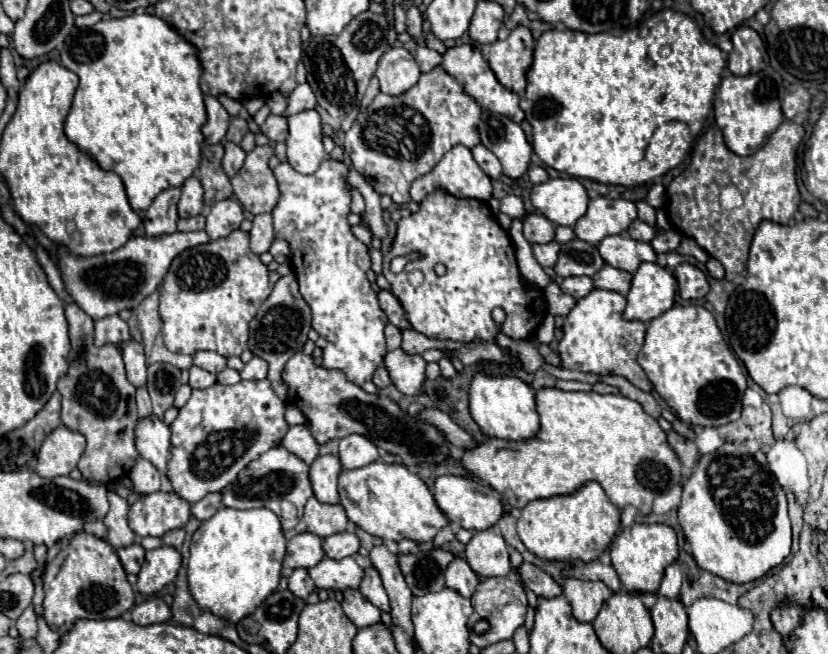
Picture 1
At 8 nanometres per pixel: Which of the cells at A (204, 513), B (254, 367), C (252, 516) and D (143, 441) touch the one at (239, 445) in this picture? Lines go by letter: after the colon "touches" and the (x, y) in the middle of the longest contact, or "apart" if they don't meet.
A: touches (205, 495)
B: touches (253, 379)
C: apart
D: touches (169, 450)

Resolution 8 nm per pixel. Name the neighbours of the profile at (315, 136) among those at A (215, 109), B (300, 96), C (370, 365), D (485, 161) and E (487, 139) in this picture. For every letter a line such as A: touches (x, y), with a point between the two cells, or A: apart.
A: apart
B: touches (300, 111)
C: touches (305, 173)
D: apart
E: apart

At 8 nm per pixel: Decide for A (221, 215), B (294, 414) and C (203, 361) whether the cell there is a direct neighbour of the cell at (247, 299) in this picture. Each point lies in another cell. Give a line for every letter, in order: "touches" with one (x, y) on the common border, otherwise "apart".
A: touches (224, 237)
B: apart
C: touches (211, 350)

